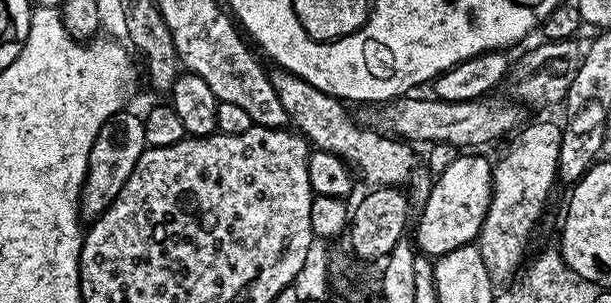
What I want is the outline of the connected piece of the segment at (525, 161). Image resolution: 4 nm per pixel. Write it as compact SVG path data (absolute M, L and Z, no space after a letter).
M557 122L523 126L513 136L514 144L503 153L502 160L493 164L494 194L490 196L490 208L476 246L495 284L508 282L521 265L530 230L542 215L542 202L549 197L554 183L559 182L561 135L562 129Z

